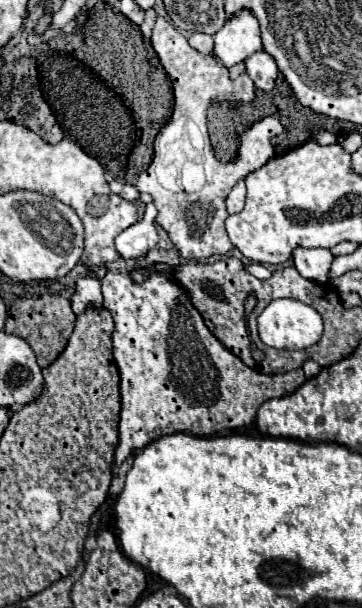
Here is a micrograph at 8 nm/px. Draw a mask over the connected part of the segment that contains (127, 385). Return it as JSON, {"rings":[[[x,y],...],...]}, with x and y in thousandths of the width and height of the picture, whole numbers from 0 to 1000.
{"rings":[[[431,434],[425,444],[409,444],[414,457],[398,467],[365,467],[348,447],[293,447],[293,454],[276,461],[287,503],[320,530],[320,539],[309,546],[309,566],[337,622],[331,727],[315,747],[320,766],[331,766],[359,747],[403,737],[414,727],[464,714],[508,711],[569,720],[691,701],[707,688],[713,671],[735,658],[796,651],[845,628],[834,605],[785,615],[718,615],[707,609],[691,609],[657,586],[630,579],[586,553],[552,513],[541,513],[541,507],[519,500],[519,487],[508,487],[508,480],[497,480],[497,474],[475,467],[475,461],[453,461],[453,444],[453,434]]]}

